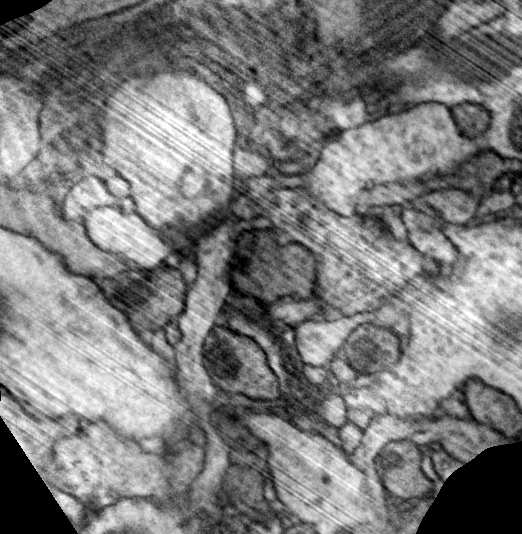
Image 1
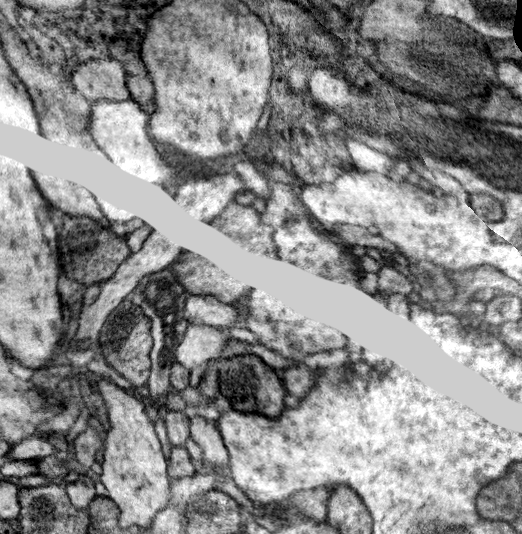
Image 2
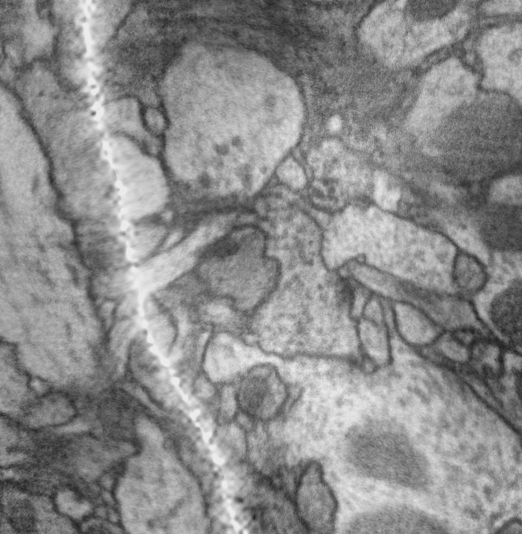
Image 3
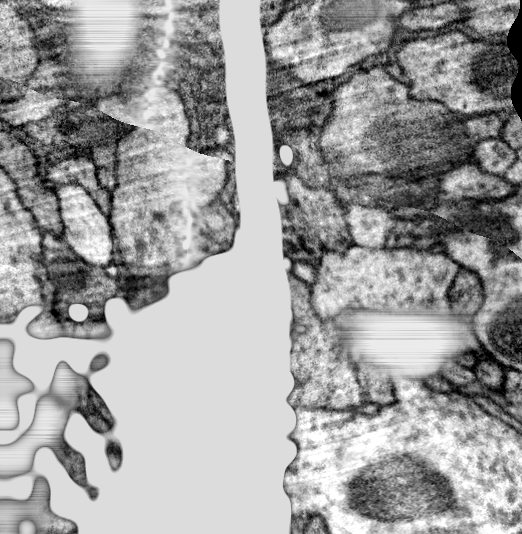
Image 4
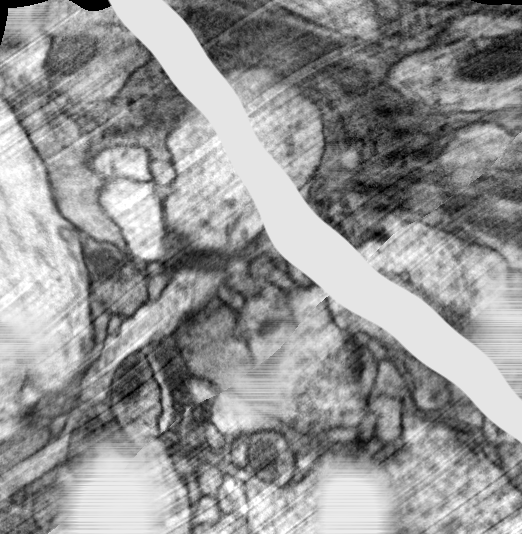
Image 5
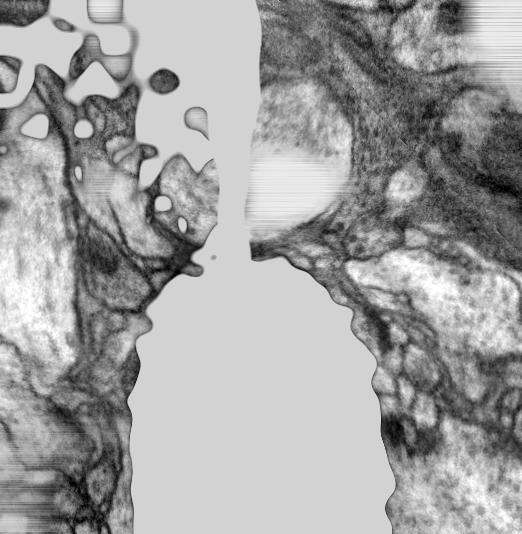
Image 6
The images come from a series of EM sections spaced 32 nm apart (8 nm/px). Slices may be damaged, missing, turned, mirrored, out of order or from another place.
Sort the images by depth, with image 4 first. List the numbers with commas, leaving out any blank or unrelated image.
4, 3, 1, 5, 2, 6

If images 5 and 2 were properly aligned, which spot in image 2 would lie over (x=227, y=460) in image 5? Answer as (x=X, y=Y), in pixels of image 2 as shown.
(x=194, y=399)

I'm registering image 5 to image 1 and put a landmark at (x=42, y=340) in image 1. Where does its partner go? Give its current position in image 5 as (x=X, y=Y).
(x=3, y=244)

